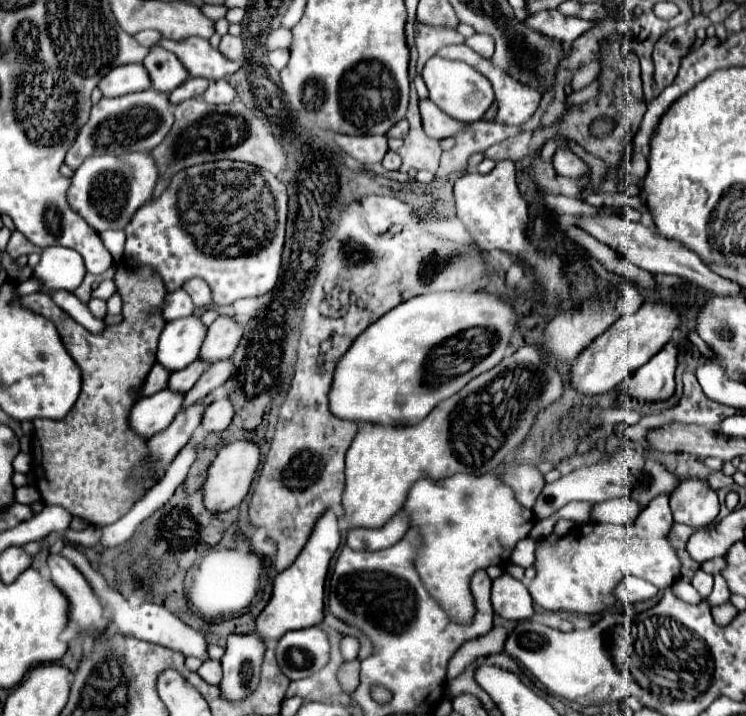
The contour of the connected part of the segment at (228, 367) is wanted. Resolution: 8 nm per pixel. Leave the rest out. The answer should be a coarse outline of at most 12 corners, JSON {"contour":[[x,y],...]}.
{"contour":[[231,358],[213,362],[197,386],[185,394],[183,408],[203,400],[233,374]]}

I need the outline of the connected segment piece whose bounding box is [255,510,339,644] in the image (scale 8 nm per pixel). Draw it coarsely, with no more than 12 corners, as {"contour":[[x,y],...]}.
{"contour":[[327,510],[255,620],[269,644],[321,624],[325,576],[339,548]]}

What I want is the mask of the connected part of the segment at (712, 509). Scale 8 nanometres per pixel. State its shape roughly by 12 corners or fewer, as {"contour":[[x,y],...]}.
{"contour":[[683,480],[671,496],[675,522],[705,528],[719,514],[705,480]]}

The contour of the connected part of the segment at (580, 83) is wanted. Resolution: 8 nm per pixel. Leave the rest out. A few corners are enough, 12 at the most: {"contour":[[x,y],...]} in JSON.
{"contour":[[598,60],[580,68],[573,76],[573,91],[589,85],[600,72]]}

